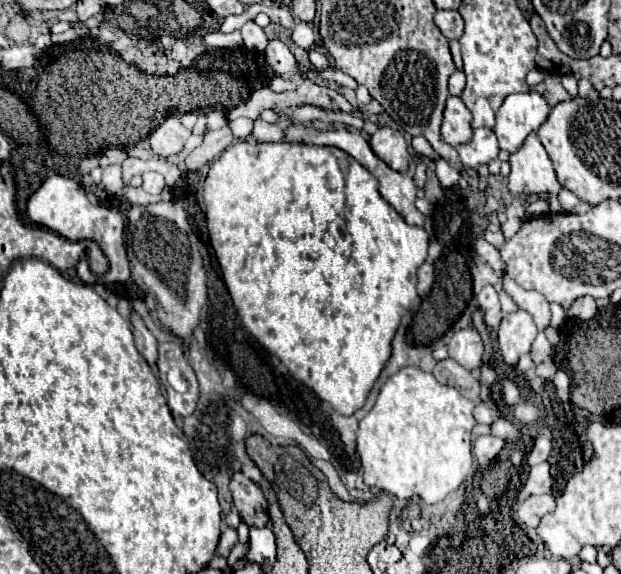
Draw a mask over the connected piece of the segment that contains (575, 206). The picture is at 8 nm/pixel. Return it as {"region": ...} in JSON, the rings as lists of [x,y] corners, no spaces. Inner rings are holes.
{"region":[[[561,189],[559,191],[559,201],[561,201],[561,207],[563,207],[565,213],[585,213],[589,209],[589,205],[585,205],[569,189]]]}

